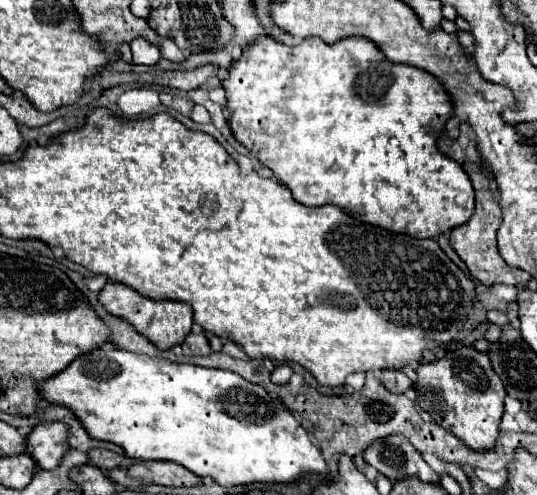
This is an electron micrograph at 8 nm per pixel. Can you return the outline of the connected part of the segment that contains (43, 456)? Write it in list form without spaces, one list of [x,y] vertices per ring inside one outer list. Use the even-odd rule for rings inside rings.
[[[38,423],[26,435],[26,453],[40,469],[54,469],[68,451],[68,427],[64,423]]]

